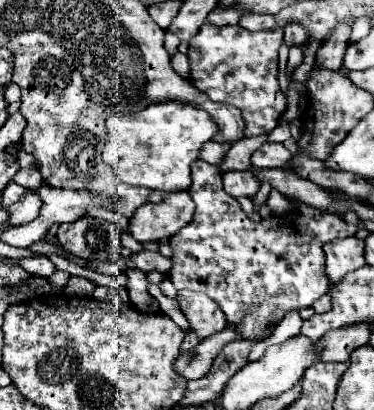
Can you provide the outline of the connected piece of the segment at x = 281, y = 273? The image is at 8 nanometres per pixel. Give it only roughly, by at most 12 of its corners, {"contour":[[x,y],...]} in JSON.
{"contour":[[198,160],[176,290],[224,284],[242,338],[328,292],[322,246],[352,236],[298,206],[252,222]]}

